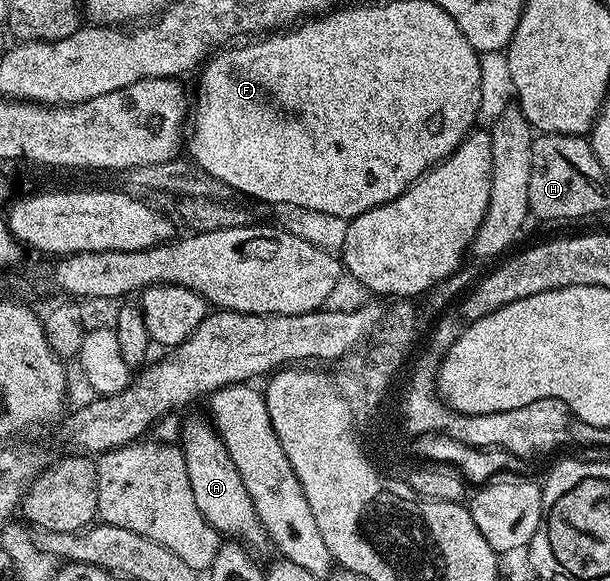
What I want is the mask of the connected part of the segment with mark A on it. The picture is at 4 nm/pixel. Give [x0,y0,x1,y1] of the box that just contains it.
[181,416,268,551]

